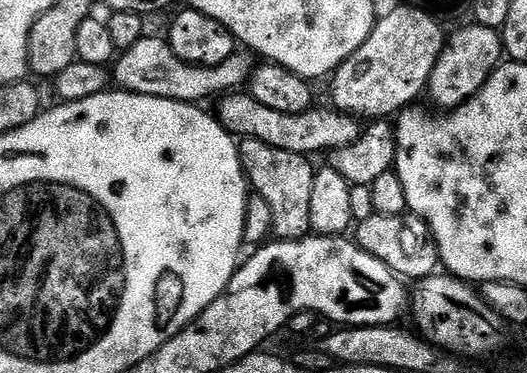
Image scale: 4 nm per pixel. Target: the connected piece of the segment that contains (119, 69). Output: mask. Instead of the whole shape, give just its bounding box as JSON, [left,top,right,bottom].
[112,37,252,103]

